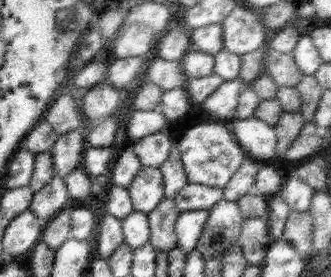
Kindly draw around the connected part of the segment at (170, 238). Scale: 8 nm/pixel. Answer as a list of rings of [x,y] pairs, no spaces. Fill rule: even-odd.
[[[164,197],[160,204],[147,214],[150,227],[149,243],[156,251],[169,251],[177,246],[175,224],[179,213],[175,199]]]

